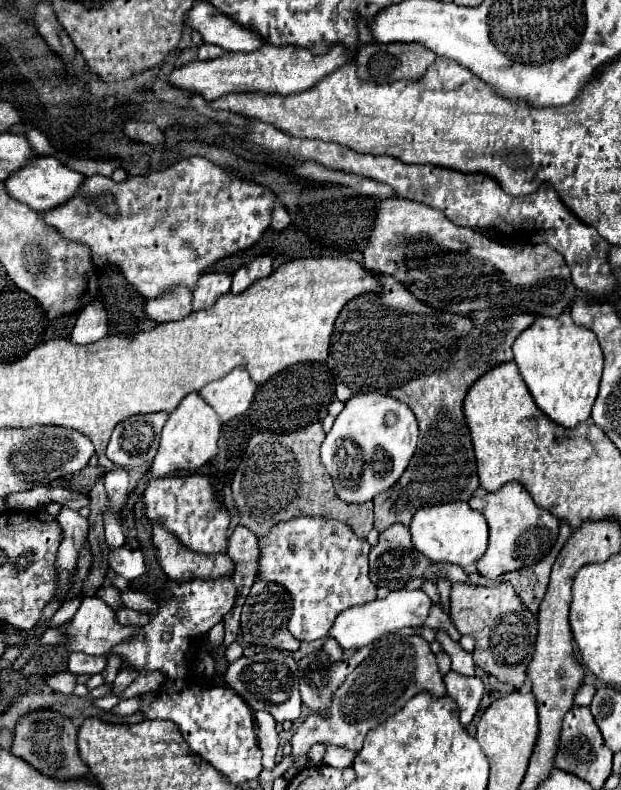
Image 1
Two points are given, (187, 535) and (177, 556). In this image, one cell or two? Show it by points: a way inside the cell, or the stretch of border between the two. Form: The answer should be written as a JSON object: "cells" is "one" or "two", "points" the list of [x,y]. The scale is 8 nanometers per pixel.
{"cells":"two","points":[[162,526],[164,529],[168,530],[168,533],[175,535],[178,538],[179,544],[184,545],[186,549],[189,549],[194,553],[209,555]]}

